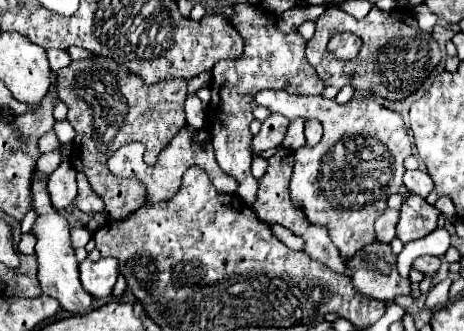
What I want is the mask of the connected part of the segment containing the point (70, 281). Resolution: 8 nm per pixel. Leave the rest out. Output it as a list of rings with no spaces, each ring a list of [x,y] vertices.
[[[36,172],[32,176],[32,208],[36,212],[36,222],[32,226],[32,234],[36,236],[36,258],[38,258],[38,282],[42,294],[52,296],[58,304],[70,314],[84,314],[90,310],[94,298],[86,294],[78,278],[78,260],[74,256],[74,248],[70,244],[70,226],[66,218],[52,206],[48,194],[46,178],[40,178]]]

